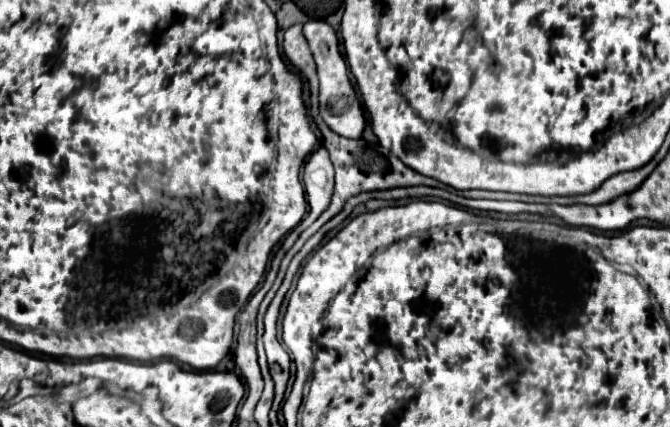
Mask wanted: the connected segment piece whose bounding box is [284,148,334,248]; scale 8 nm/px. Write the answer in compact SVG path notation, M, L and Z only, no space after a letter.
M318 148L304 164L304 188L306 188L306 198L310 204L310 212L308 216L294 228L292 236L286 240L284 248L290 248L294 244L294 238L298 238L298 234L302 230L306 230L330 204L332 198L332 190L334 190L334 168L328 156L326 148Z

